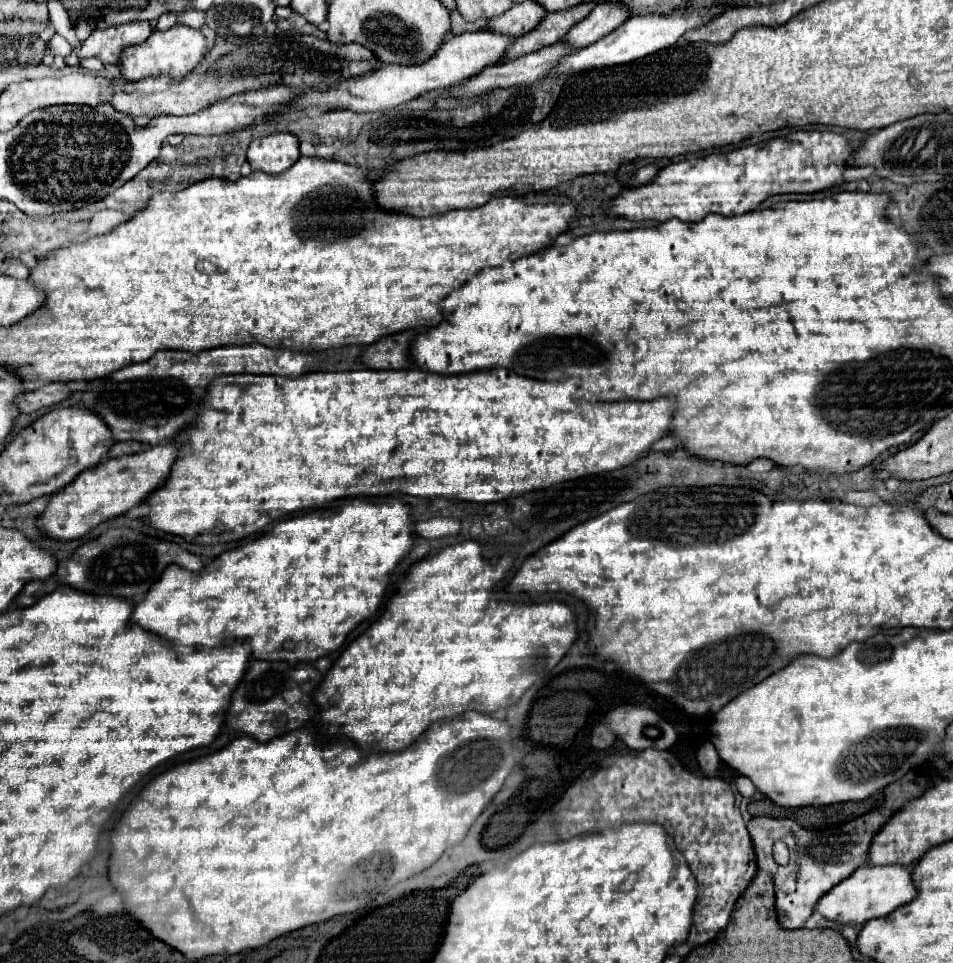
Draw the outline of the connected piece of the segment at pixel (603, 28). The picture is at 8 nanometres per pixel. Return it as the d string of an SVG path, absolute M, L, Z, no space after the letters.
M608 3L608 5L596 5L586 19L582 19L580 23L576 23L564 35L562 43L568 45L570 49L582 49L586 45L596 43L596 39L602 39L608 33L612 33L626 19L628 17L624 17L620 13L620 9L616 9L616 5L612 5L612 3Z

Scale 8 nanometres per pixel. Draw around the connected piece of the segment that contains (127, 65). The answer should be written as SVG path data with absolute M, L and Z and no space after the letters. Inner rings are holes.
M174 25L168 31L152 31L152 35L140 45L126 47L120 59L120 67L124 79L128 81L140 81L144 77L158 77L158 75L184 77L198 63L202 63L204 57L206 57L206 37L198 29L186 25Z

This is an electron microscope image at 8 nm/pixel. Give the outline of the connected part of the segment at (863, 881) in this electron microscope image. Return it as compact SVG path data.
M866 863L860 869L856 869L848 879L844 879L840 885L836 885L832 891L828 891L826 897L820 901L820 905L816 905L816 911L828 919L834 919L840 923L862 925L870 919L892 913L894 909L916 899L916 895L918 895L918 885L912 879L910 867Z

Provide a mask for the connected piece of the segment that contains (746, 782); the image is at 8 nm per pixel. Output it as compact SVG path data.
M736 777L736 779L734 779L734 783L736 783L738 791L740 791L746 799L750 799L750 797L756 793L756 787L752 785L752 781L750 781L748 777Z

